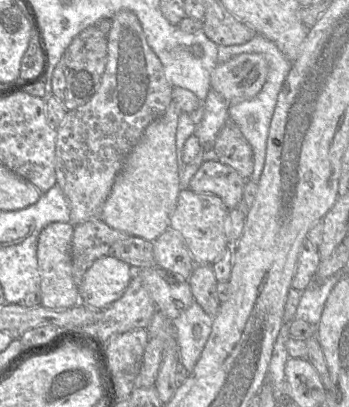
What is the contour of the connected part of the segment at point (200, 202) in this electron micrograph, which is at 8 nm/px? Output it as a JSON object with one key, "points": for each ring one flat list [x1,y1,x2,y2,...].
{"points":[[190,188,180,190,169,228,176,231,184,239,195,265,212,266,228,249,224,230,228,211,229,209,223,201,212,193,197,193]]}

